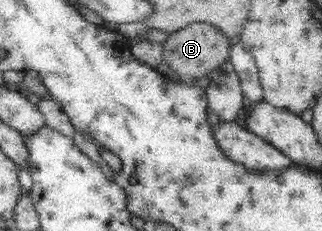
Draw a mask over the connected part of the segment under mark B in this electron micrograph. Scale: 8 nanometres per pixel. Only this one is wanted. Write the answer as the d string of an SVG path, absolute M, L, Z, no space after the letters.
M207 23L189 24L179 31L169 34L163 43L165 63L191 82L204 82L211 71L219 69L230 59L232 39L217 26Z

